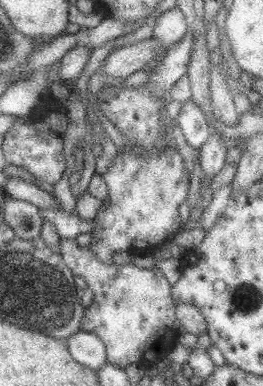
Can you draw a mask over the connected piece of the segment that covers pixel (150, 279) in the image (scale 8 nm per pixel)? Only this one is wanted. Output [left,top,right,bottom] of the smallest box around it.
[59,238,178,368]

